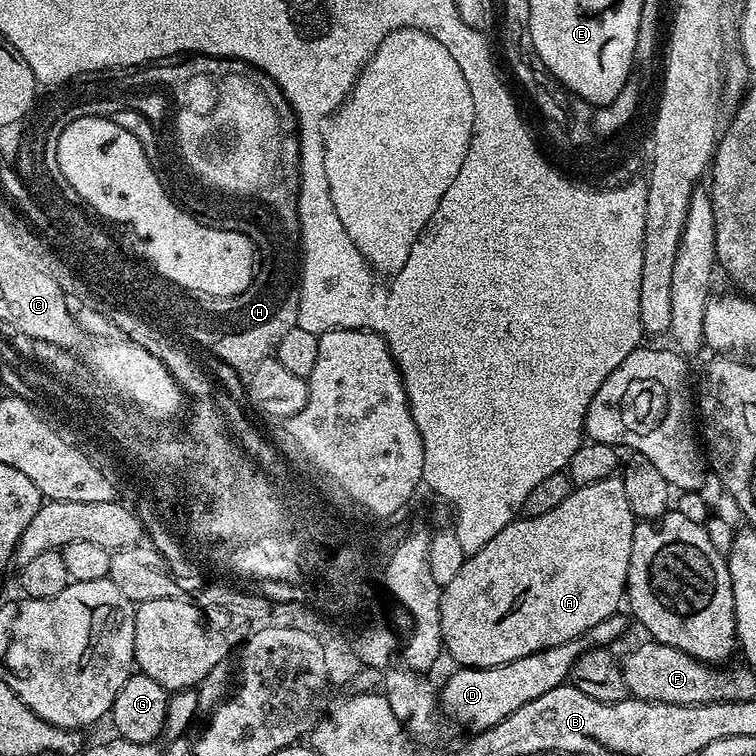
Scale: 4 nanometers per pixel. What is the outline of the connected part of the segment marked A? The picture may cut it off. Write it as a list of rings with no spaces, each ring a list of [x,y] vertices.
[[[616,474],[602,478],[602,482],[594,482],[581,488],[573,487],[566,502],[554,506],[554,510],[550,510],[547,514],[513,520],[506,526],[506,530],[502,530],[502,534],[494,534],[494,538],[490,538],[490,542],[486,542],[486,546],[482,546],[482,550],[467,557],[462,570],[458,570],[458,574],[454,574],[454,578],[449,584],[443,585],[440,594],[440,629],[444,639],[443,651],[447,655],[449,652],[457,660],[455,663],[461,668],[489,668],[506,662],[514,662],[514,658],[526,658],[526,654],[534,654],[538,650],[546,650],[550,646],[558,646],[562,642],[581,639],[594,626],[598,626],[598,622],[617,615],[619,608],[616,607],[625,599],[632,535],[637,523],[635,514],[630,510],[630,502],[626,502],[626,486],[622,486],[620,476]]]

